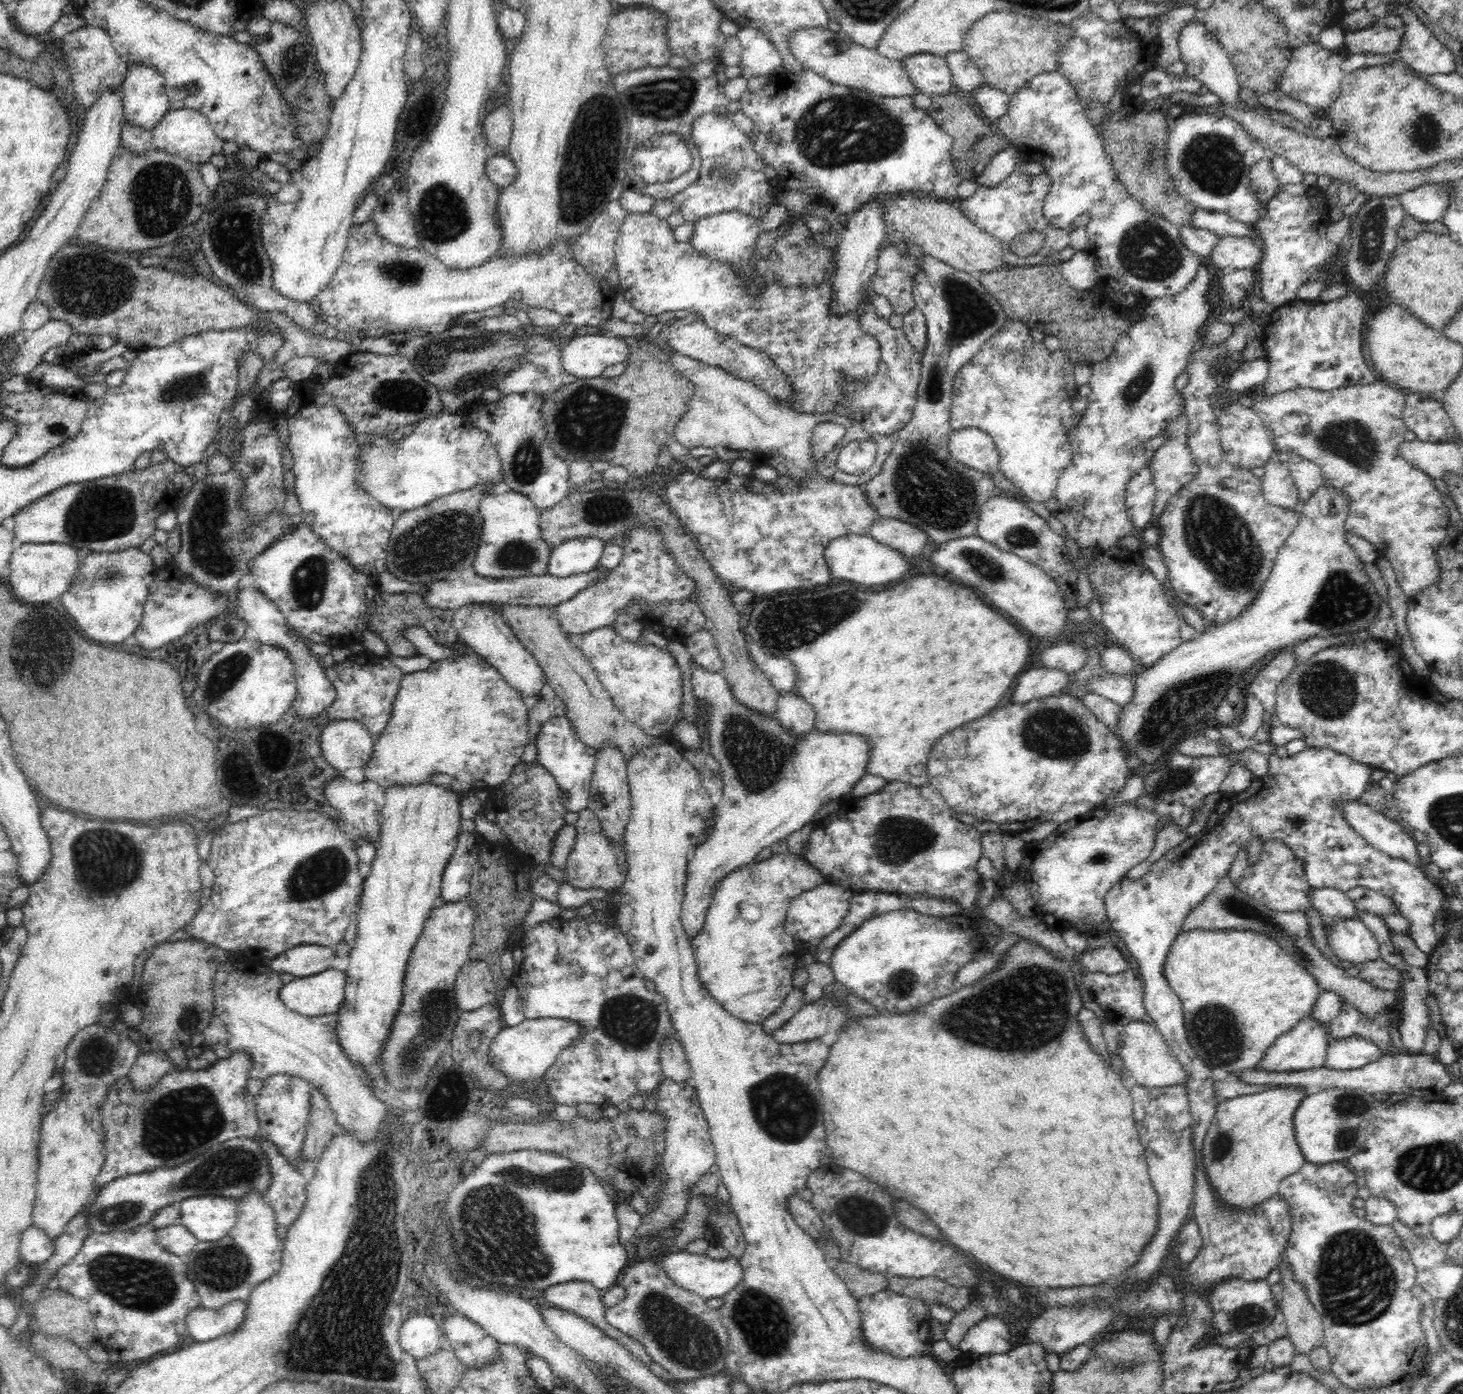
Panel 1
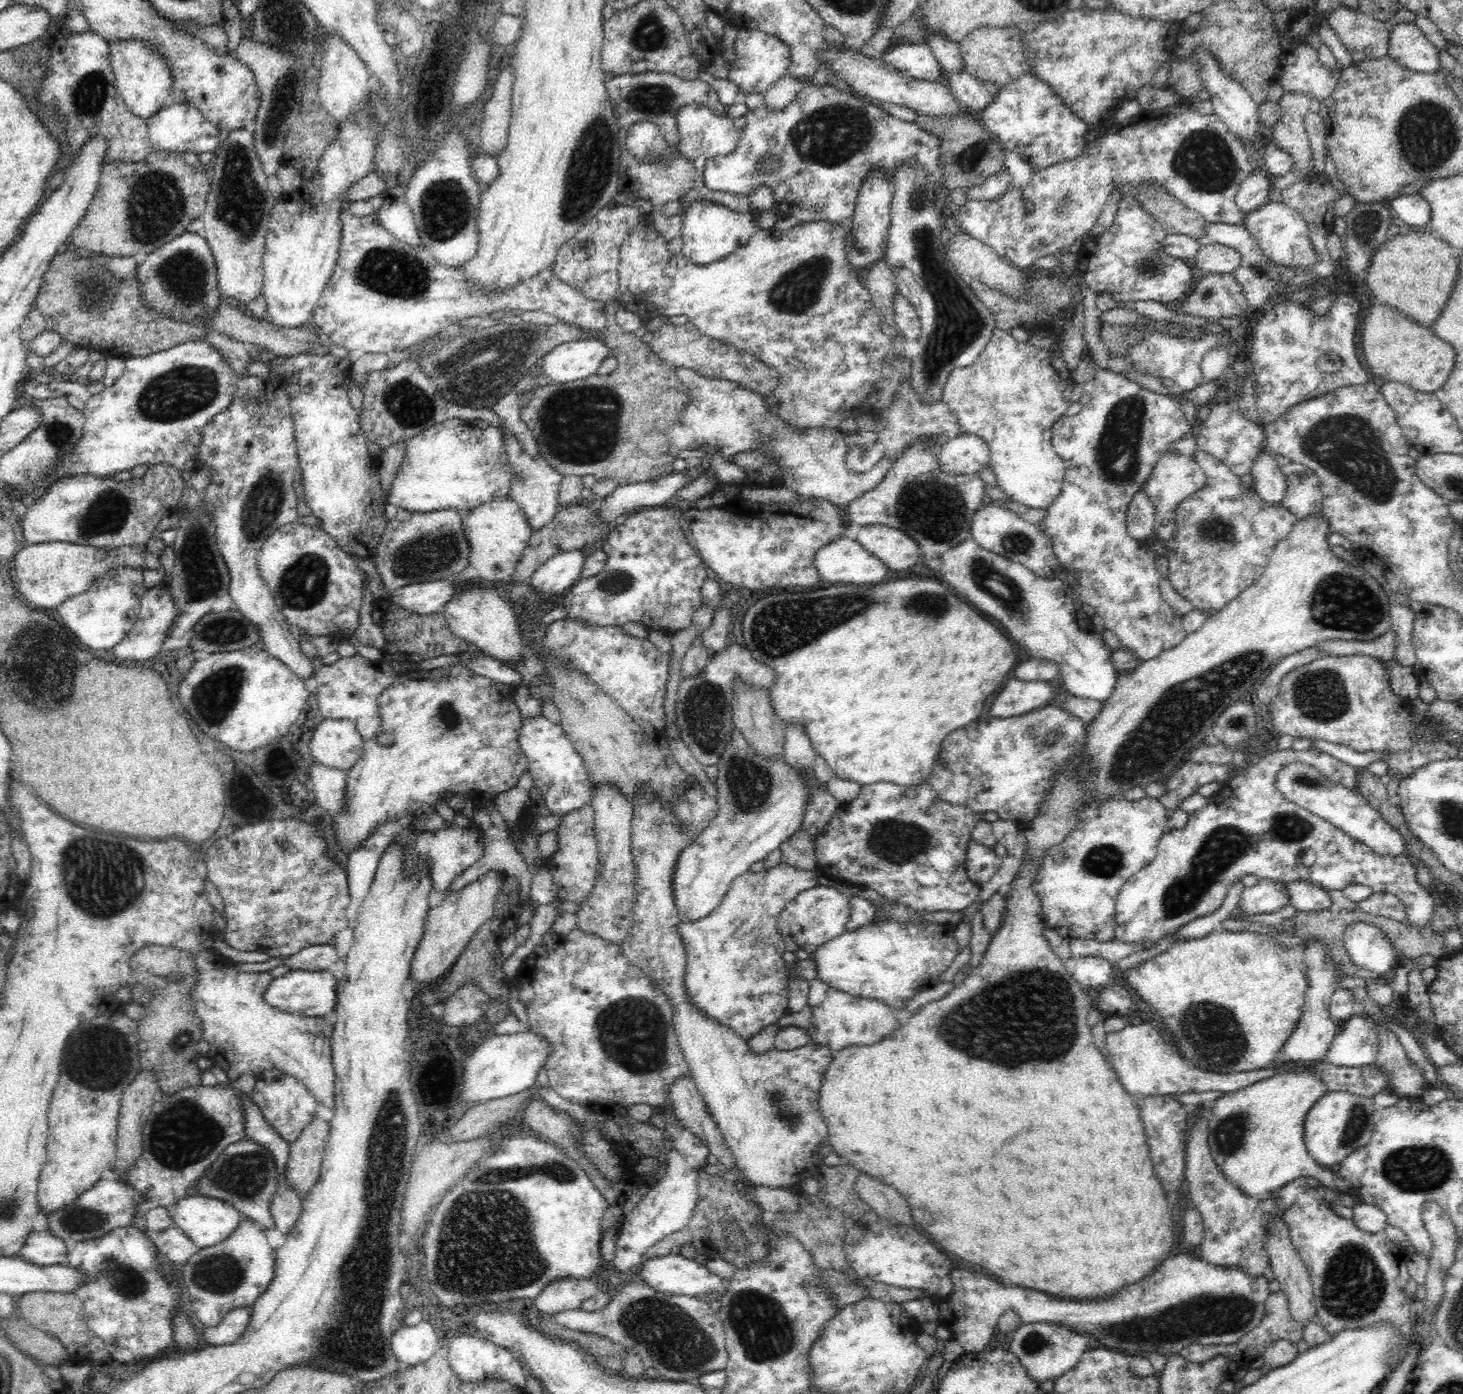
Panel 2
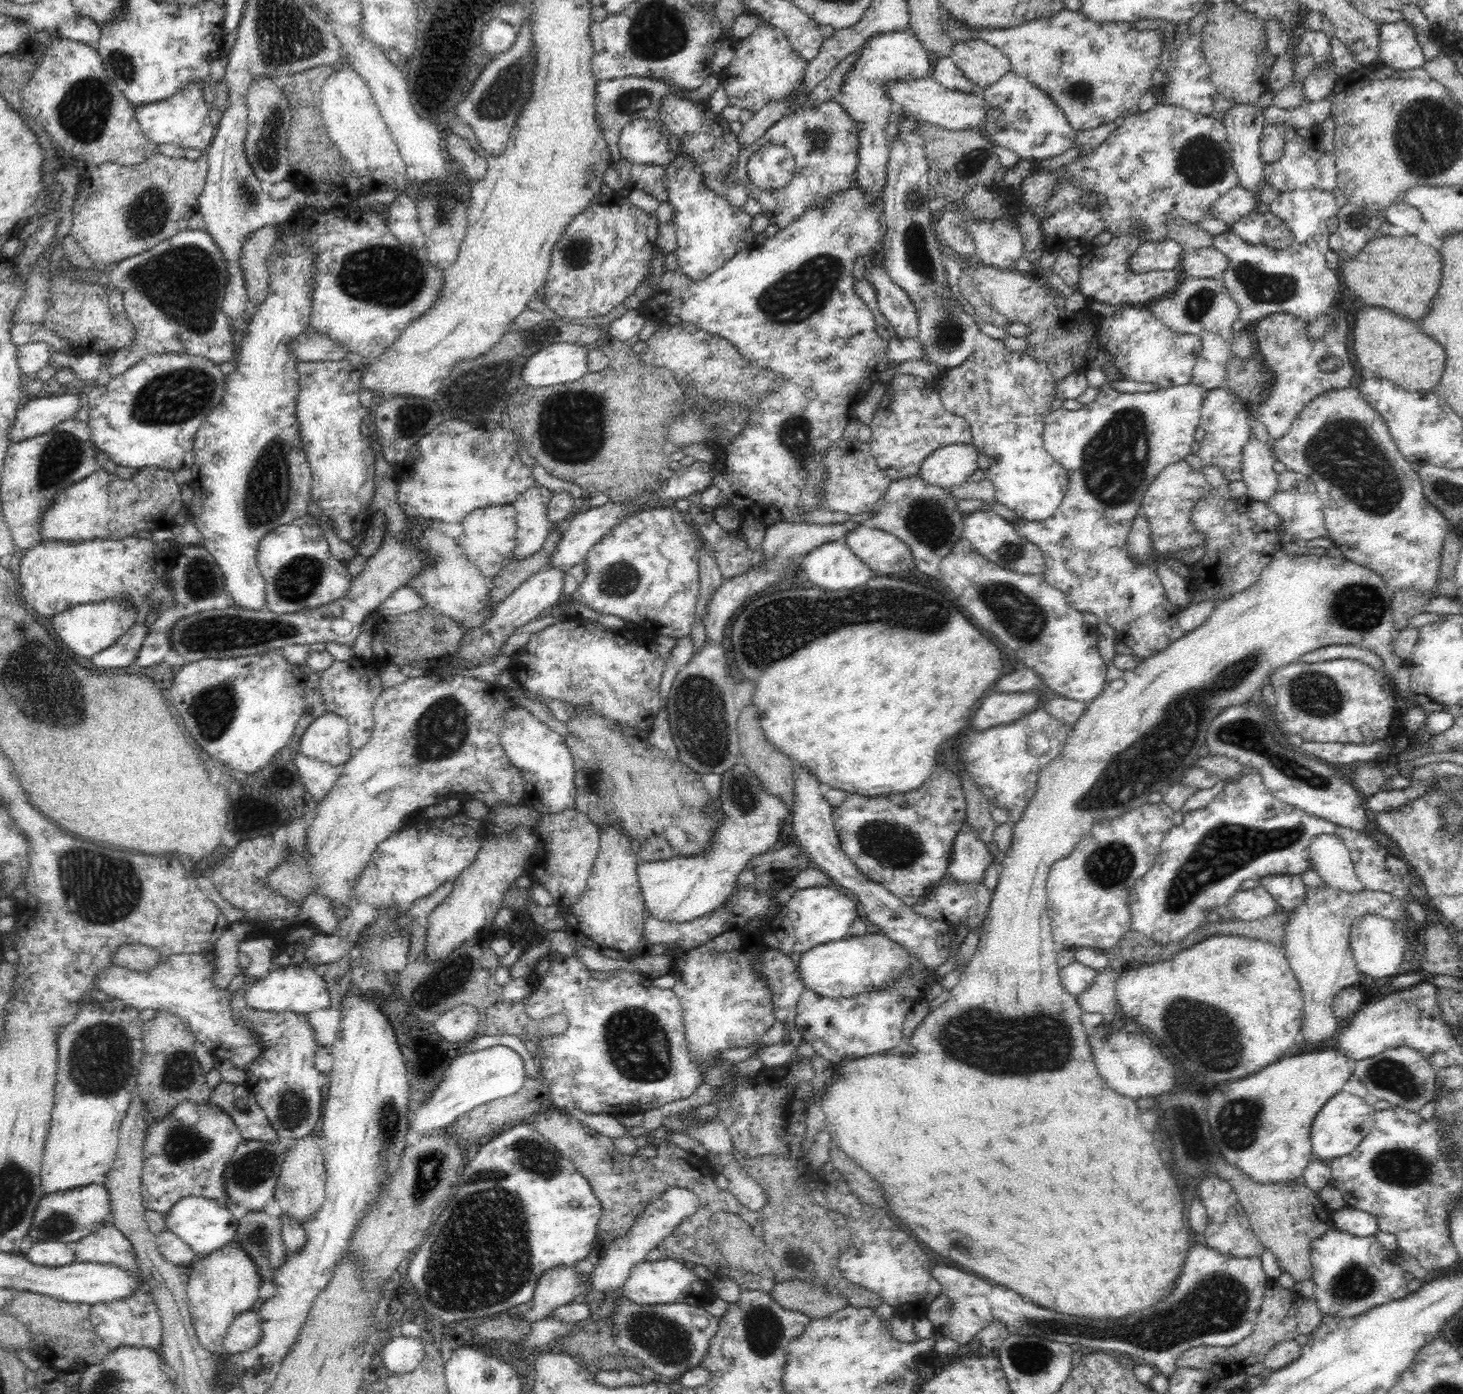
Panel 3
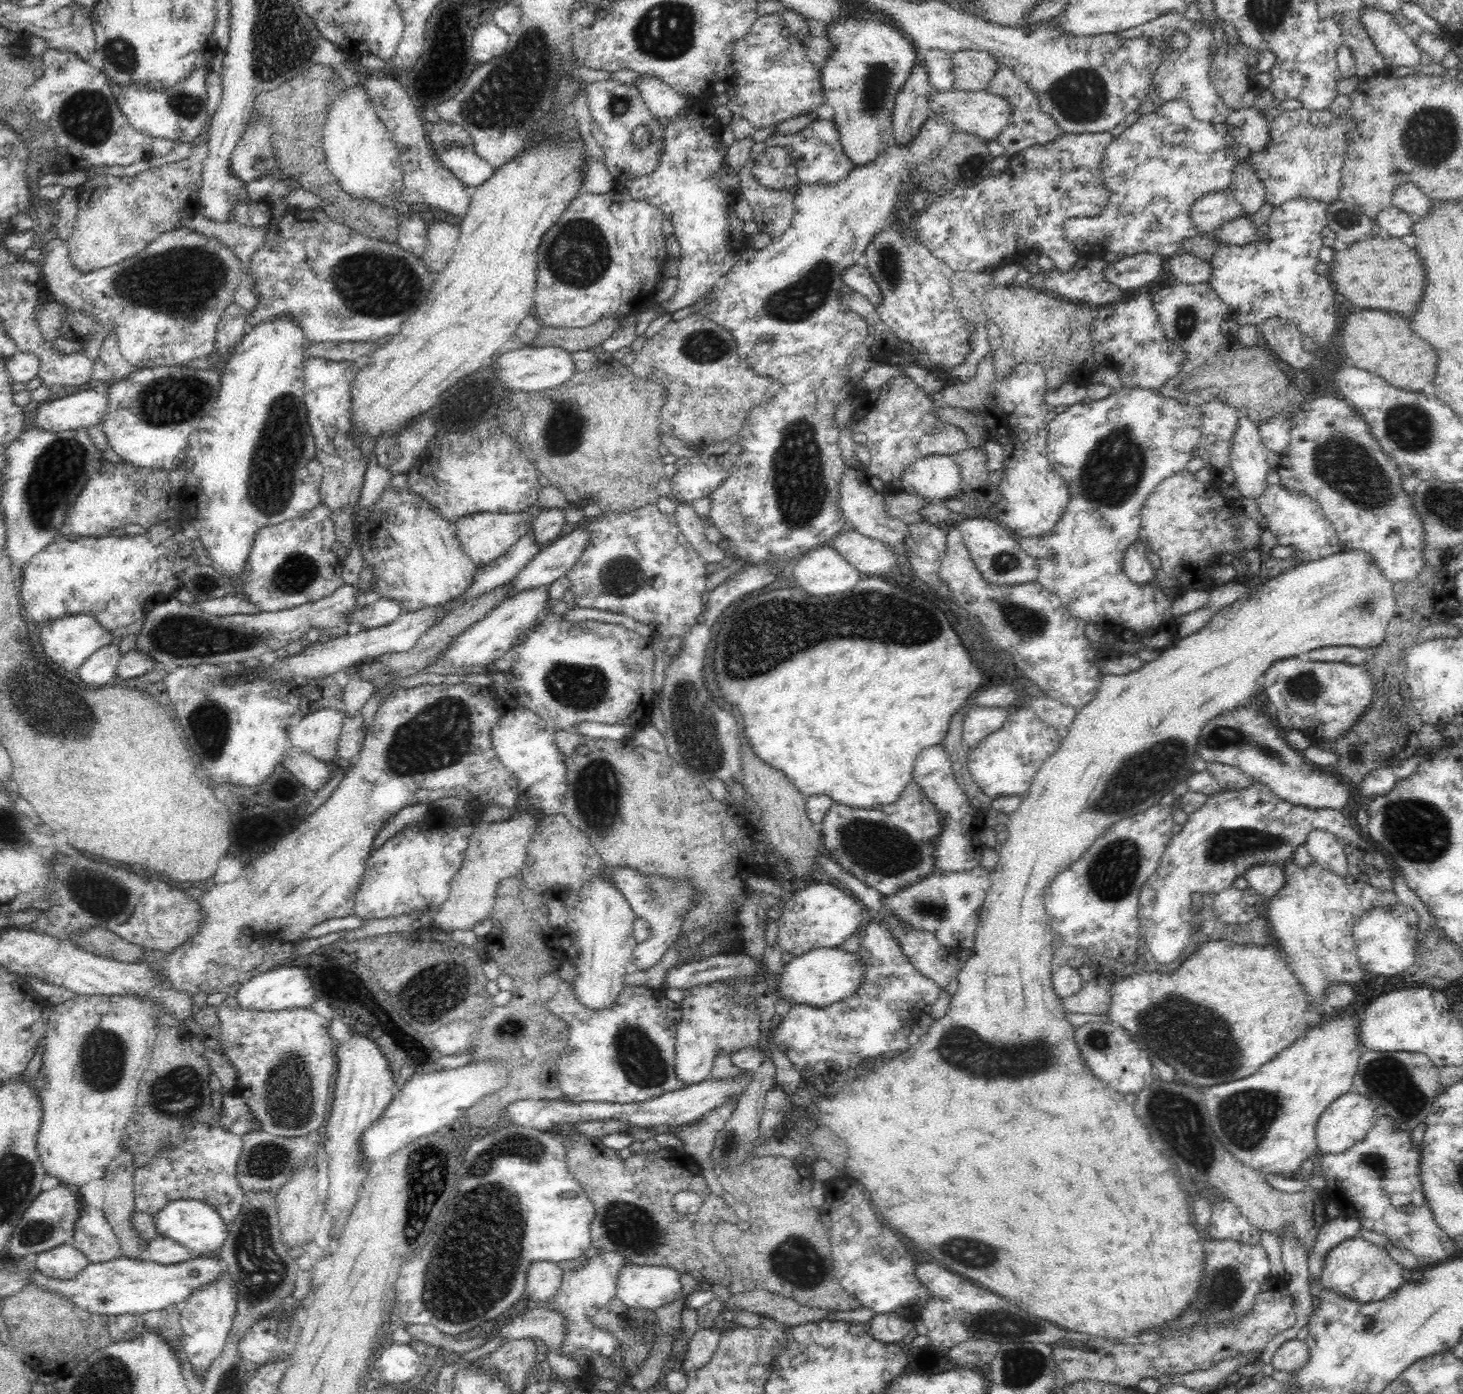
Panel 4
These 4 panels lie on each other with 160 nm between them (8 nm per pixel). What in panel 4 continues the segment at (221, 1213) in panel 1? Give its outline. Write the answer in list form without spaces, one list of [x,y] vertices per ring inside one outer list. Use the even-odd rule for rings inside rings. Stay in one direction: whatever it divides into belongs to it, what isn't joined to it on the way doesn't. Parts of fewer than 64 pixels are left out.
[[[173,1200],[155,1215],[157,1233],[164,1238],[175,1240],[188,1247],[195,1256],[218,1250],[229,1235],[229,1226],[212,1208],[200,1200]]]

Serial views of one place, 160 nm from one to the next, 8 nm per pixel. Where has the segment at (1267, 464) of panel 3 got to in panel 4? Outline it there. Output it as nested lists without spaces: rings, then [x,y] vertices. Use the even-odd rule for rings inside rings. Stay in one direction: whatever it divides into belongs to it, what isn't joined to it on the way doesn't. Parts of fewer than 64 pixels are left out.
[[[1249,418],[1238,419],[1238,426],[1232,435],[1231,458],[1230,479],[1243,498],[1256,500],[1262,496],[1268,486],[1266,476],[1271,469],[1259,430]]]

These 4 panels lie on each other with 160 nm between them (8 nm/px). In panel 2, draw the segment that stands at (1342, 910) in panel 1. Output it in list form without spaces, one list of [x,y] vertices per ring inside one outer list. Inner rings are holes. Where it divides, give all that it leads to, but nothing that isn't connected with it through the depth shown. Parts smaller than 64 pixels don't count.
[[[1294,881],[1285,883],[1286,894],[1290,906],[1298,911],[1330,910],[1332,901],[1326,889],[1308,881]]]

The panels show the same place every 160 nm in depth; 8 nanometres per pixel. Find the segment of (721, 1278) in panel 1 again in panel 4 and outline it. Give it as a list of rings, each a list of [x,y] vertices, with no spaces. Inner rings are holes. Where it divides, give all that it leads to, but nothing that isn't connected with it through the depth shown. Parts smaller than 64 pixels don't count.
[[[626,1265],[618,1273],[615,1297],[628,1308],[658,1309],[679,1298],[680,1277],[667,1266]]]

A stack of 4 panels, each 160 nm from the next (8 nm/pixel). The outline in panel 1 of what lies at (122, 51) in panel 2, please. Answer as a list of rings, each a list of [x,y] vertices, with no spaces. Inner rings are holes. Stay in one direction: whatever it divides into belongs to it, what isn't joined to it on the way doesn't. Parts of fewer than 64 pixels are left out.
[[[127,61],[127,73],[121,84],[125,119],[139,128],[154,129],[170,110],[164,82],[164,75],[156,67]]]

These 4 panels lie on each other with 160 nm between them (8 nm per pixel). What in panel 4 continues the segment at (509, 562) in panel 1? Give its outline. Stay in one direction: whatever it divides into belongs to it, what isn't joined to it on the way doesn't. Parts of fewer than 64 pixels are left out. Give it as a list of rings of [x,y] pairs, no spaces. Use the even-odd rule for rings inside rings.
[[[478,512],[458,519],[454,525],[462,552],[479,568],[506,554],[506,551],[530,530],[534,519],[528,512]]]

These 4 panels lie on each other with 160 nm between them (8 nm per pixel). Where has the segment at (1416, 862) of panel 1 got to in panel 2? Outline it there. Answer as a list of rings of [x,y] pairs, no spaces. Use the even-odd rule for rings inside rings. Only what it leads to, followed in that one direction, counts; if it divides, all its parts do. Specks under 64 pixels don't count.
[[[1291,762],[1280,768],[1275,785],[1286,800],[1326,820],[1348,837],[1364,843],[1378,854],[1393,857],[1407,854],[1404,838],[1366,801],[1366,798],[1353,788],[1346,788],[1346,785],[1331,781],[1318,772],[1318,769],[1306,763]]]

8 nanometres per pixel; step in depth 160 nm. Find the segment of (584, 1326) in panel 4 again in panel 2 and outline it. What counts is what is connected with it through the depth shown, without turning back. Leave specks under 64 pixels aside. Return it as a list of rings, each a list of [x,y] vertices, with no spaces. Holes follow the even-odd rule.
[[[667,1104],[662,1108],[665,1121],[665,1132],[673,1139],[673,1147],[666,1156],[666,1173],[646,1194],[642,1200],[625,1215],[625,1220],[617,1234],[615,1256],[612,1258],[614,1270],[622,1274],[630,1274],[640,1267],[642,1254],[664,1240],[666,1236],[678,1232],[687,1225],[698,1204],[697,1178],[699,1170],[704,1168],[712,1159],[706,1144],[702,1144],[697,1136],[689,1130],[684,1130],[673,1113],[673,1106]]]

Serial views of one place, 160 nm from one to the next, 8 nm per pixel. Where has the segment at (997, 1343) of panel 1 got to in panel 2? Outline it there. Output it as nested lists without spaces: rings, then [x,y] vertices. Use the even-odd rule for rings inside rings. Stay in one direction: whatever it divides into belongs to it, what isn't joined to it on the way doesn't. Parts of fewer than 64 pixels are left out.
[[[1191,1251],[1190,1253],[1178,1253],[1176,1255],[1169,1256],[1154,1272],[1152,1272],[1151,1276],[1148,1276],[1146,1279],[1143,1279],[1141,1282],[1137,1282],[1134,1286],[1128,1286],[1126,1288],[1122,1288],[1122,1290],[1118,1290],[1118,1294],[1110,1299],[1106,1300],[1056,1300],[1056,1297],[1046,1296],[1046,1294],[1042,1294],[1042,1292],[1036,1292],[1034,1290],[1030,1290],[1030,1292],[1026,1292],[1026,1288],[1006,1288],[1006,1286],[1002,1286],[1002,1284],[998,1284],[998,1282],[994,1280],[990,1280],[988,1276],[982,1275],[982,1273],[976,1273],[976,1271],[971,1272],[966,1269],[952,1269],[950,1271],[950,1281],[952,1281],[952,1285],[954,1285],[954,1292],[949,1296],[944,1298],[939,1298],[940,1303],[940,1322],[939,1325],[947,1328],[954,1337],[954,1340],[958,1341],[958,1343],[964,1348],[965,1356],[973,1355],[980,1351],[986,1351],[988,1348],[988,1343],[990,1339],[993,1338],[993,1333],[997,1328],[997,1322],[1004,1315],[1004,1312],[1007,1312],[1009,1309],[1014,1310],[1014,1313],[1018,1314],[1018,1319],[1022,1321],[1022,1324],[1040,1324],[1040,1322],[1051,1322],[1052,1324],[1059,1324],[1060,1326],[1069,1326],[1069,1328],[1073,1328],[1073,1330],[1077,1330],[1077,1332],[1084,1332],[1088,1335],[1088,1337],[1094,1338],[1094,1340],[1100,1342],[1100,1345],[1104,1349],[1111,1349],[1114,1351],[1119,1351],[1128,1355],[1148,1355],[1152,1352],[1163,1354],[1163,1356],[1167,1359],[1170,1354],[1180,1353],[1182,1348],[1190,1347],[1194,1344],[1202,1344],[1202,1345],[1230,1345],[1235,1344],[1245,1336],[1247,1332],[1255,1329],[1259,1324],[1262,1318],[1264,1318],[1266,1314],[1266,1302],[1271,1294],[1269,1287],[1269,1281],[1263,1276],[1249,1276],[1248,1273],[1242,1271],[1240,1267],[1219,1267],[1218,1265],[1212,1265],[1208,1263],[1208,1261],[1204,1260],[1204,1258],[1200,1257],[1197,1251]]]

